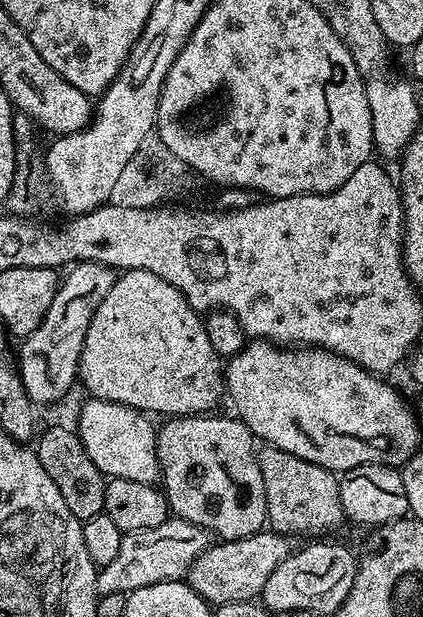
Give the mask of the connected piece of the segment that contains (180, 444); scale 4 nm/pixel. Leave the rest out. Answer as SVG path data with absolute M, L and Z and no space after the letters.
M204 413L202 415L189 415L186 417L171 417L166 420L164 427L158 428L155 436L155 448L159 458L159 479L161 480L161 490L167 496L167 505L170 514L177 519L184 519L193 525L202 527L204 531L220 540L244 539L250 535L255 535L268 526L267 521L267 502L265 501L265 481L261 477L259 468L259 457L257 454L257 443L253 438L251 431L244 425L242 419L230 417L231 419L214 419L214 414Z

